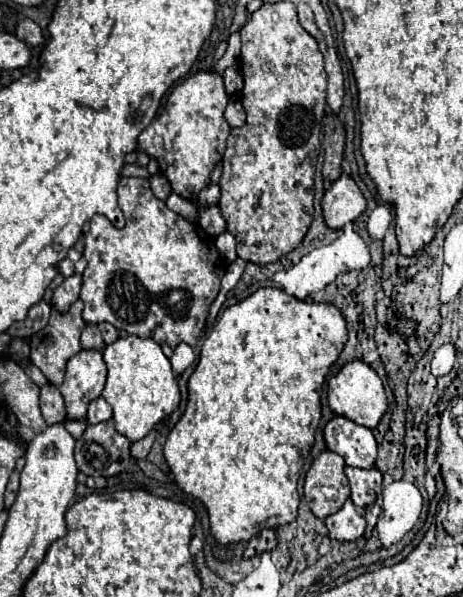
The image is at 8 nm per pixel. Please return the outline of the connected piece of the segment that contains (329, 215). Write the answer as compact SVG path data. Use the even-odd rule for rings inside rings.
M341 175L323 195L321 201L323 219L327 227L341 229L347 223L353 223L367 207L359 187L349 175Z

